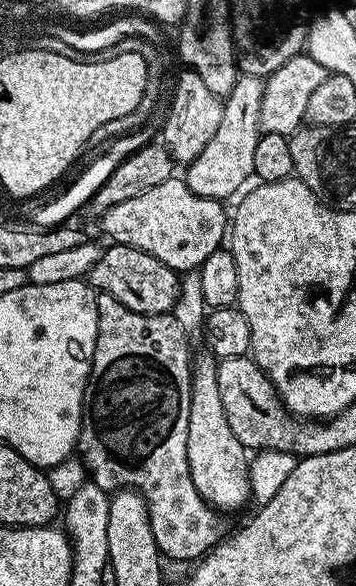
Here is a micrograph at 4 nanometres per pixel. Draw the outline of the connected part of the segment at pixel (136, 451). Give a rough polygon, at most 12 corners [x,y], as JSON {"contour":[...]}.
{"contour":[[96,293],[78,453],[143,495],[164,559],[223,541],[187,445],[174,313]]}

